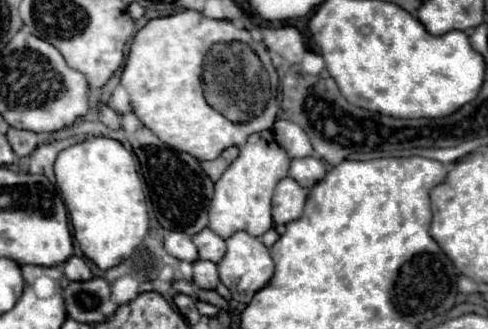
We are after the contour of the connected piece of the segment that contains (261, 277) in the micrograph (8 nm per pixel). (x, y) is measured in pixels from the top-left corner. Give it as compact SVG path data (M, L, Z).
M237 232L231 238L227 238L227 254L217 266L219 266L221 282L229 288L233 300L237 300L241 304L249 304L251 298L255 296L255 292L261 290L263 286L267 286L275 274L275 264L269 256L269 248L259 238L255 238L247 232Z

